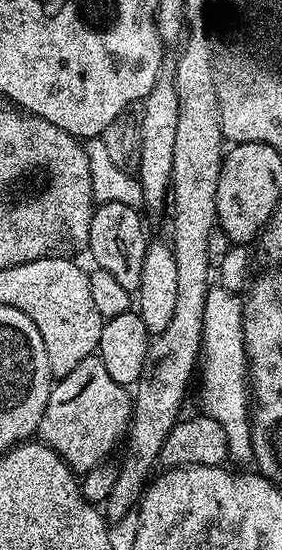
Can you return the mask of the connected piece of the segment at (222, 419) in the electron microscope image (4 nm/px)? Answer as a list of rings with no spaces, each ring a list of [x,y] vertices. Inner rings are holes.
[[[221,286],[211,287],[204,302],[204,363],[200,368],[202,404],[206,407],[203,408],[205,415],[216,418],[216,422],[224,426],[231,461],[249,461],[254,454],[250,445],[252,400],[248,395],[248,361],[242,342],[242,305],[243,301],[237,295]]]

